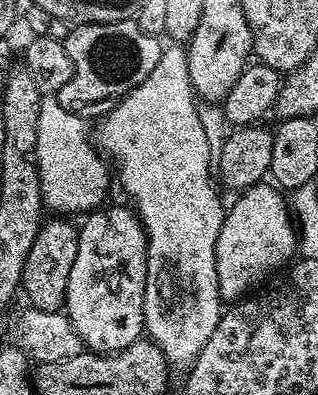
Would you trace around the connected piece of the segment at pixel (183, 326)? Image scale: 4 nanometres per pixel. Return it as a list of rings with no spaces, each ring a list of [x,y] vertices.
[[[179,46],[164,47],[153,74],[145,78],[135,89],[122,97],[115,108],[99,125],[94,125],[93,140],[104,157],[119,160],[117,184],[127,191],[134,211],[143,221],[147,233],[147,277],[145,278],[145,302],[143,326],[152,344],[165,354],[168,365],[190,366],[201,354],[209,334],[217,330],[221,315],[221,297],[217,282],[215,246],[221,232],[225,204],[219,201],[211,185],[209,172],[209,145],[205,140],[204,127],[198,117],[200,105],[191,90],[187,70],[187,56]]]

